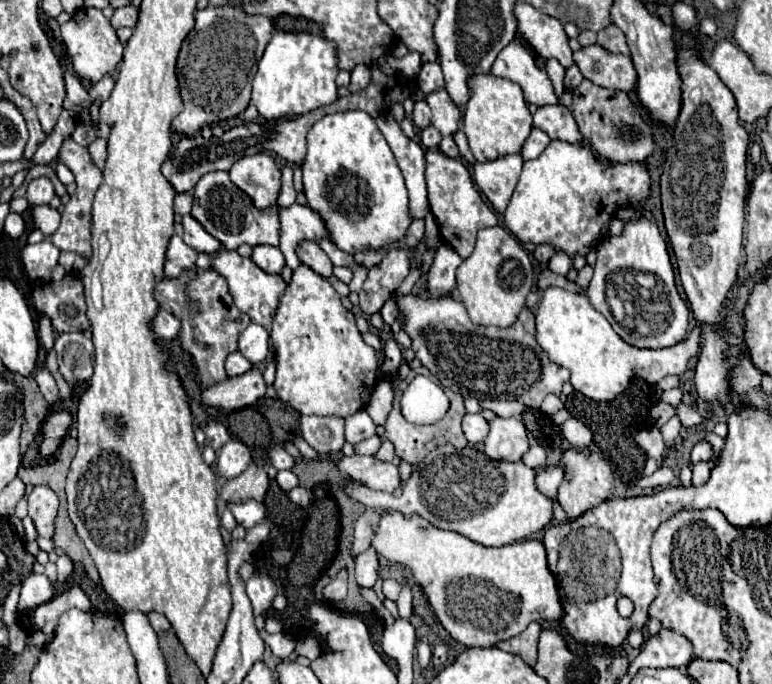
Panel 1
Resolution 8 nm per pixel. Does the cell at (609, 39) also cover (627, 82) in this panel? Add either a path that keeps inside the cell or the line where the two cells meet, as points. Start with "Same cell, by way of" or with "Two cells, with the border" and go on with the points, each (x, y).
Two cells, with the border (596, 43), (599, 44), (599, 46), (605, 48), (605, 50), (609, 50), (609, 52), (614, 52), (615, 54), (624, 54), (625, 56), (630, 55)

